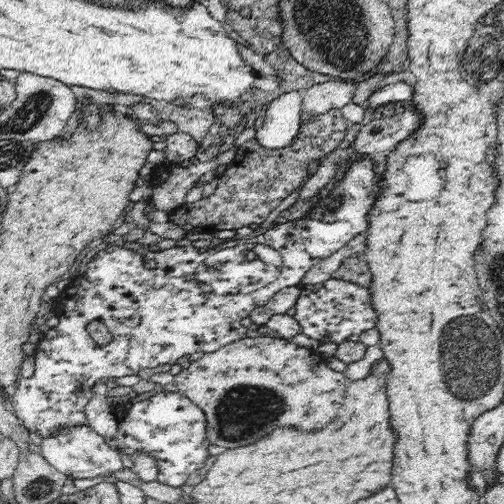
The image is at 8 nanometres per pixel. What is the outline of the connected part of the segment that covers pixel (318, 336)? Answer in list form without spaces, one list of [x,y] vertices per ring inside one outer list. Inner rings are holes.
[[[334,276],[321,284],[301,286],[301,295],[298,297],[294,308],[296,308],[296,313],[293,317],[301,326],[301,333],[314,338],[314,340],[319,340],[321,343],[336,342],[339,345],[344,340],[348,340],[352,334],[362,334],[365,330],[377,326],[377,312],[372,306],[369,288]]]

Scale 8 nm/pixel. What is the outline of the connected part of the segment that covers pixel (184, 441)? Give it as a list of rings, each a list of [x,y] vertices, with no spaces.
[[[178,392],[134,397],[131,405],[126,410],[122,401],[114,402],[113,407],[120,417],[120,422],[117,436],[114,439],[106,439],[108,445],[117,450],[117,453],[124,450],[132,457],[142,452],[150,454],[156,460],[159,469],[157,481],[164,484],[165,488],[186,484],[188,476],[203,468],[210,455],[206,417],[202,409]]]

